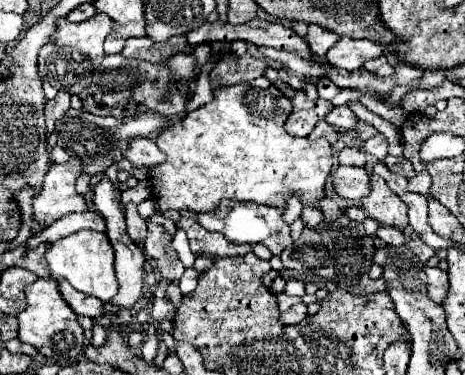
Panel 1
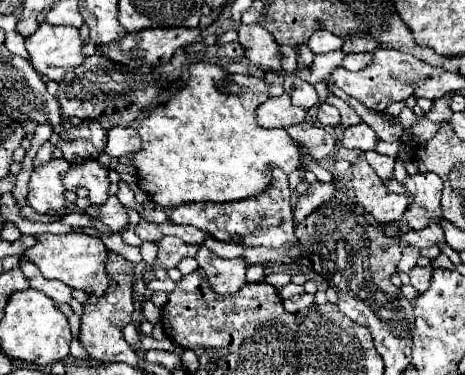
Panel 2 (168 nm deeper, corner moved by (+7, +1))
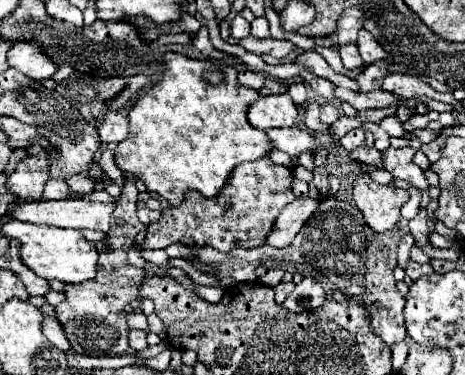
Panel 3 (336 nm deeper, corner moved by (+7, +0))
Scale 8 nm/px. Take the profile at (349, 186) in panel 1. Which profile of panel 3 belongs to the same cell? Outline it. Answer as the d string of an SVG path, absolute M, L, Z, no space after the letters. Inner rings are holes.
M311 197L291 201L279 213L279 217L277 217L277 221L275 221L275 225L273 225L273 229L271 229L269 237L267 237L267 245L273 245L273 247L291 245L291 241L301 231L305 221L317 209L317 205L319 205L319 199L311 199Z

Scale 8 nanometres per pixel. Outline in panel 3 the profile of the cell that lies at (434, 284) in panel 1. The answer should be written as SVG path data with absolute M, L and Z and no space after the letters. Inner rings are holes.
M409 261L405 273L407 273L407 277L411 277L413 281L417 281L421 275L431 275L431 273L433 273L433 267L431 267L429 263L427 263L427 265L419 265L419 263L415 263L415 261Z

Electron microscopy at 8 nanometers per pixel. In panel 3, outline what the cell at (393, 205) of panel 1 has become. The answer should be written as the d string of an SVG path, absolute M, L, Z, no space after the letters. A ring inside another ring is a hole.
M357 175L353 183L353 201L363 213L367 225L377 231L389 231L399 221L399 209L409 193L391 185L379 185L369 175Z

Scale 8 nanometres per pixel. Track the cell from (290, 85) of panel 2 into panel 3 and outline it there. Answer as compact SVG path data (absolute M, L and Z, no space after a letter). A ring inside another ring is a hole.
M305 101L301 107L303 107L303 111L305 111L305 127L307 127L309 131L319 133L319 131L325 131L325 129L327 129L327 127L319 121L319 103L315 103L315 101Z

